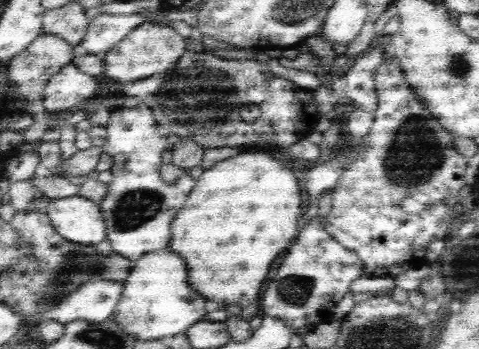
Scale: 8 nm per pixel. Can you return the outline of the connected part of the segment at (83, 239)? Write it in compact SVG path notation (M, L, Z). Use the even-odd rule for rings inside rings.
M70 196L48 201L45 212L55 230L68 241L97 245L107 238L100 206L86 197Z

